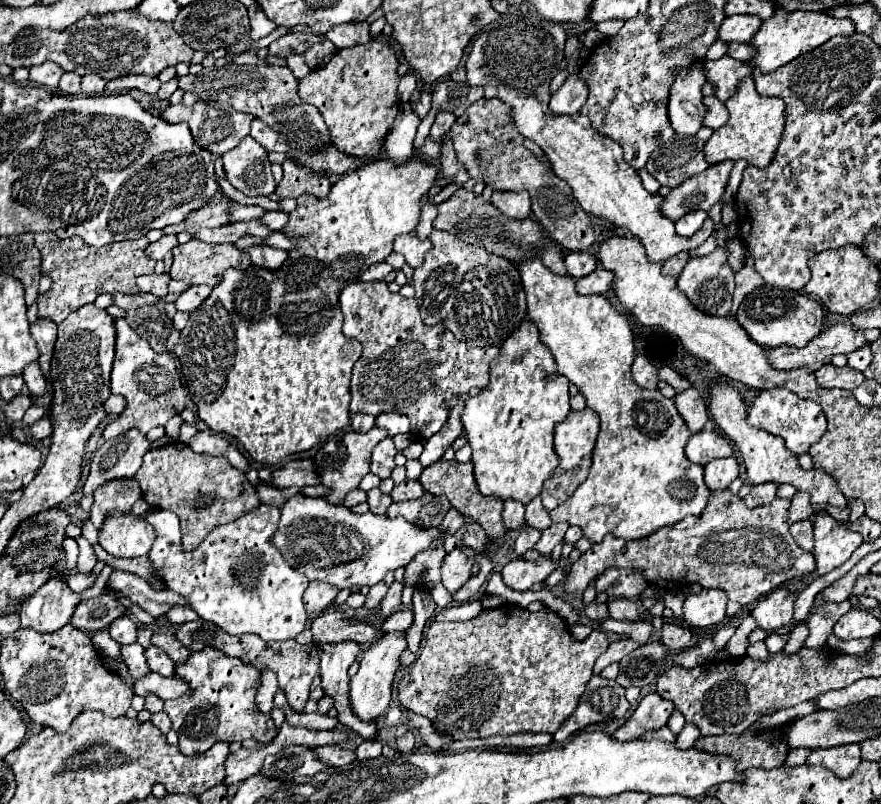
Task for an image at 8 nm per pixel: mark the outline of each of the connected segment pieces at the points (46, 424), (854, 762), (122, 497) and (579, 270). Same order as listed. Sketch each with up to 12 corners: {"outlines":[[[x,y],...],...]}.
{"outlines":[[[48,416],[30,428],[34,440],[46,440],[52,432]],[[860,744],[814,750],[810,766],[824,766],[838,778],[850,776]],[[110,480],[92,496],[90,522],[100,528],[110,512],[142,498],[138,482]],[[566,252],[564,262],[574,280],[598,268],[588,252]]]}

